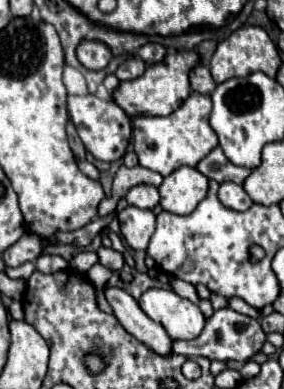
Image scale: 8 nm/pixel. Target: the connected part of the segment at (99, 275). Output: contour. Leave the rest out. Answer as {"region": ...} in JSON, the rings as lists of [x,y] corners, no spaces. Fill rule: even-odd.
{"region":[[[98,262],[87,272],[87,276],[96,288],[103,289],[112,273],[111,270]]]}

